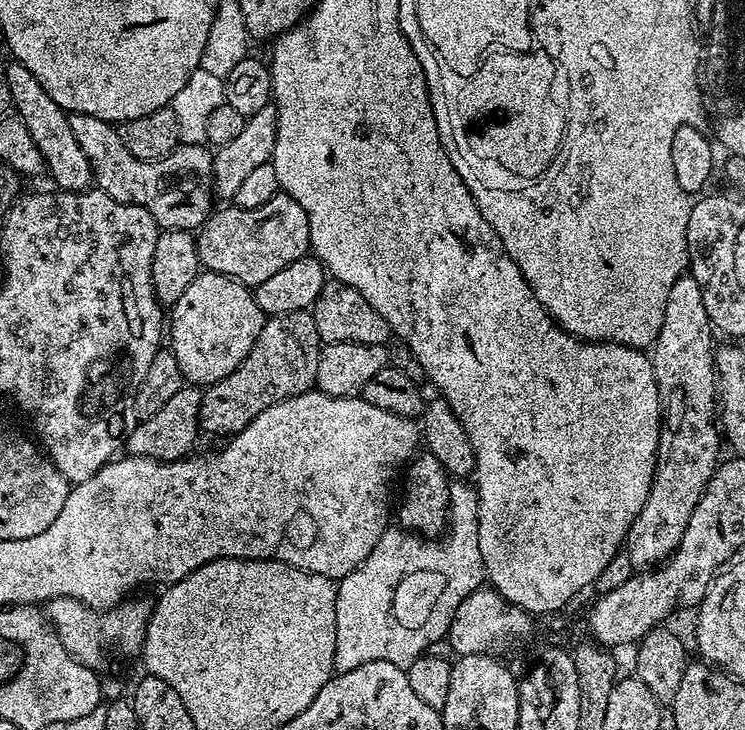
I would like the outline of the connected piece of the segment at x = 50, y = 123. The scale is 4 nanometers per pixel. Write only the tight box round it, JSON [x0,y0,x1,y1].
[6,63,93,192]

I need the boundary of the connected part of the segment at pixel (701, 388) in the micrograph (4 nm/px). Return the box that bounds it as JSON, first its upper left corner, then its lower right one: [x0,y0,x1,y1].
[626,274,722,570]

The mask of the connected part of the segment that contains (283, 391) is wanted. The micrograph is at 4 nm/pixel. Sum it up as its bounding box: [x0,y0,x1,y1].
[200,311,322,438]

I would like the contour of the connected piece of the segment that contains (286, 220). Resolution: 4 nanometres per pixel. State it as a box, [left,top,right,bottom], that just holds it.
[195,194,310,286]

